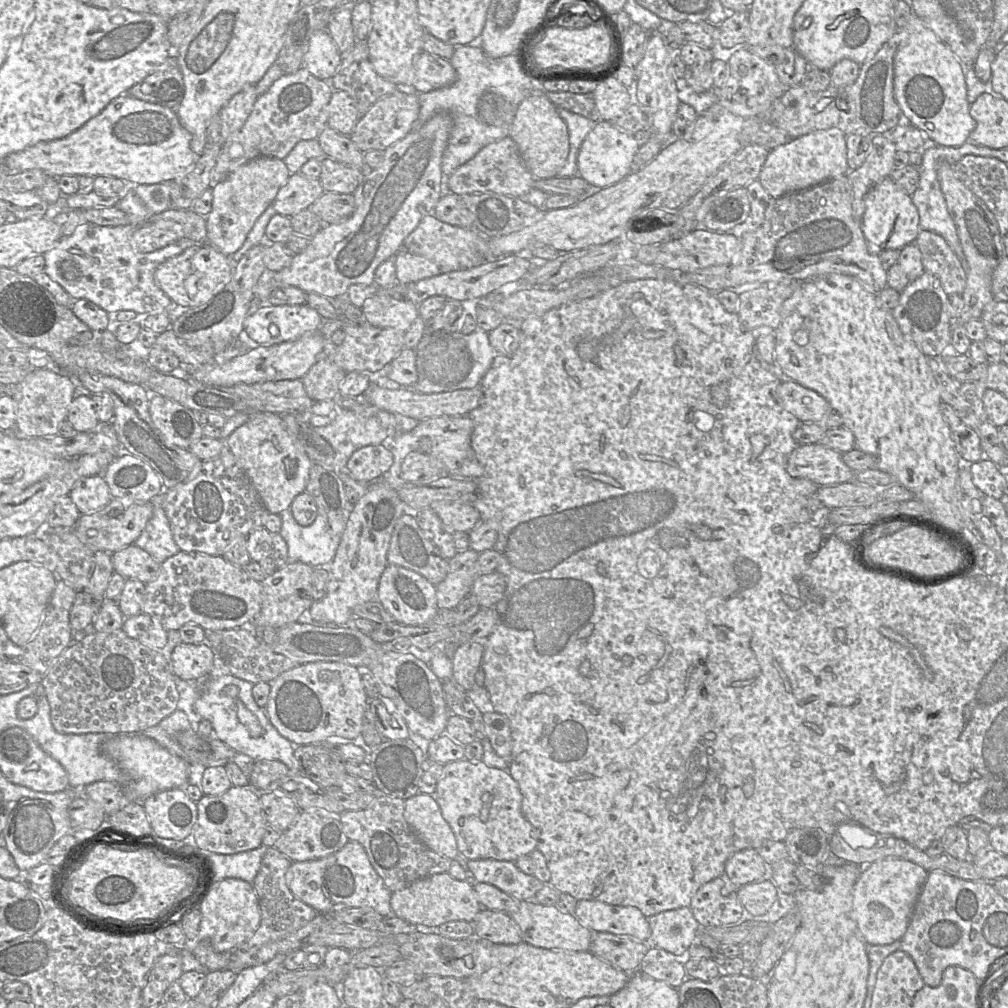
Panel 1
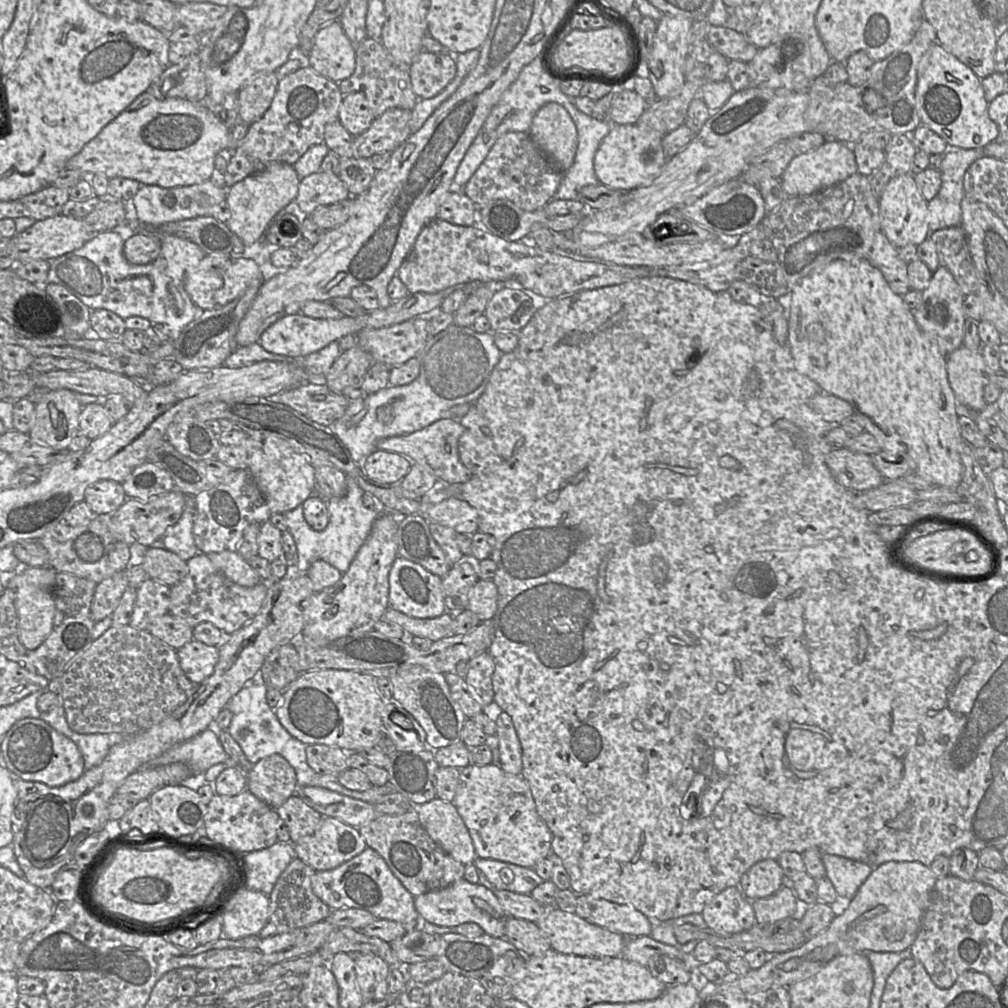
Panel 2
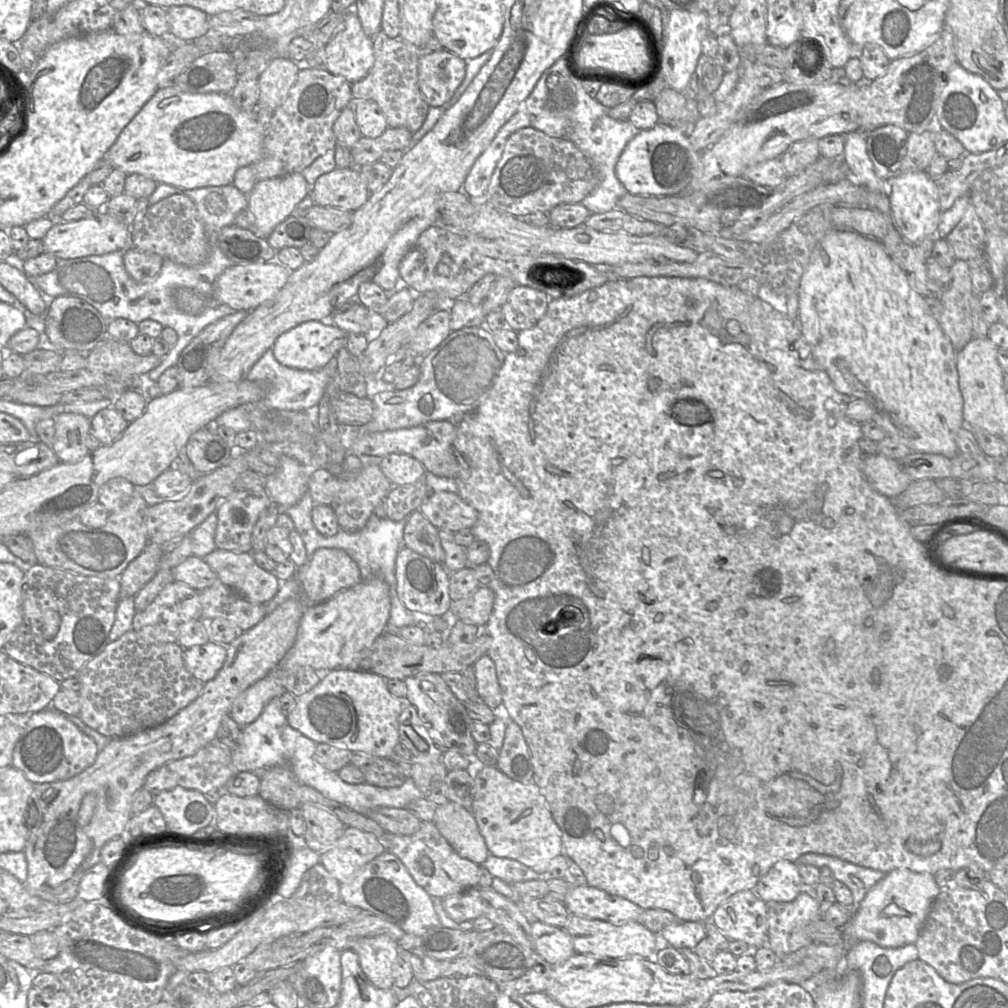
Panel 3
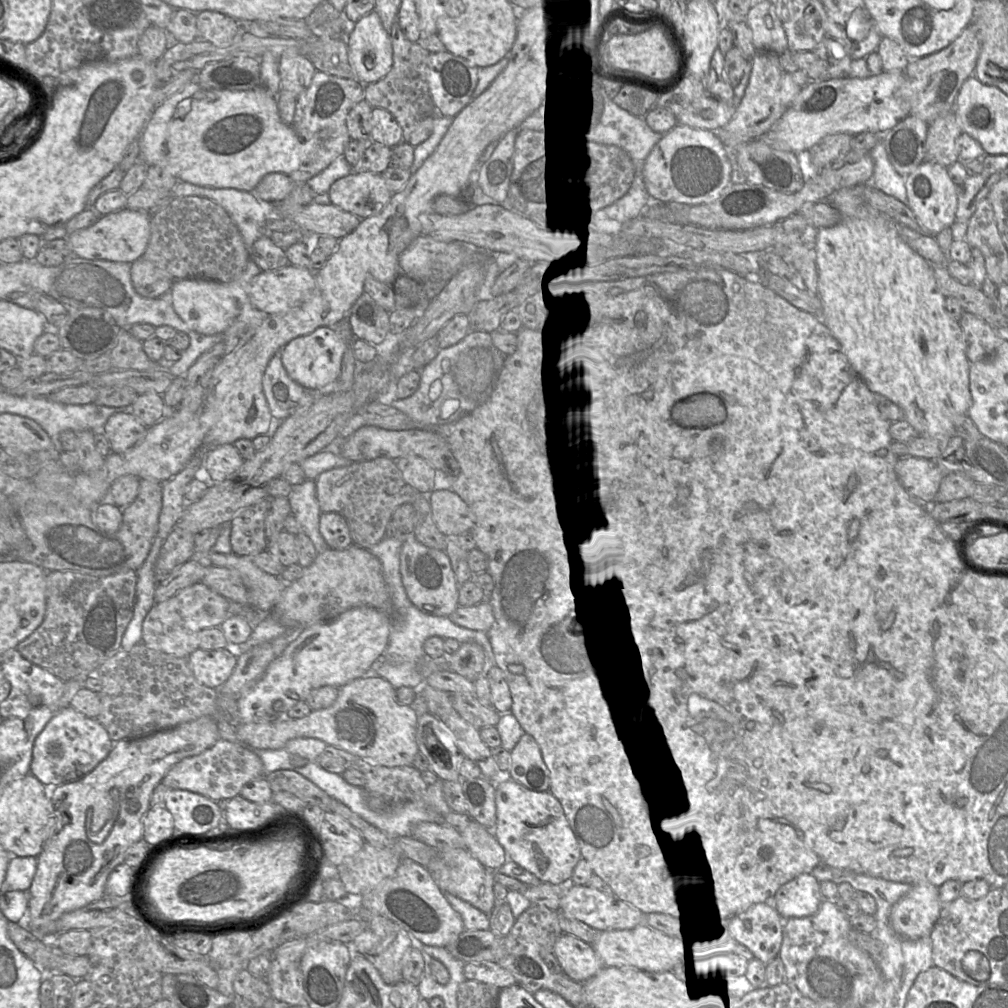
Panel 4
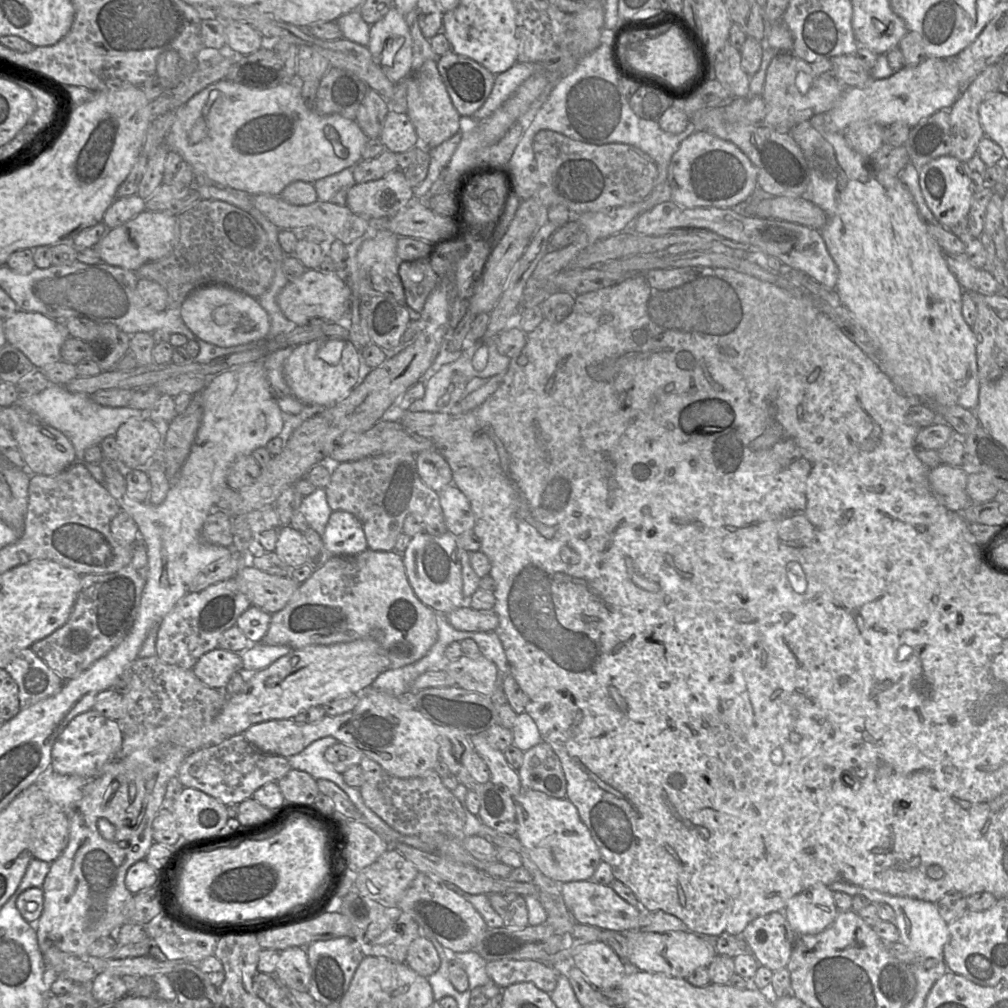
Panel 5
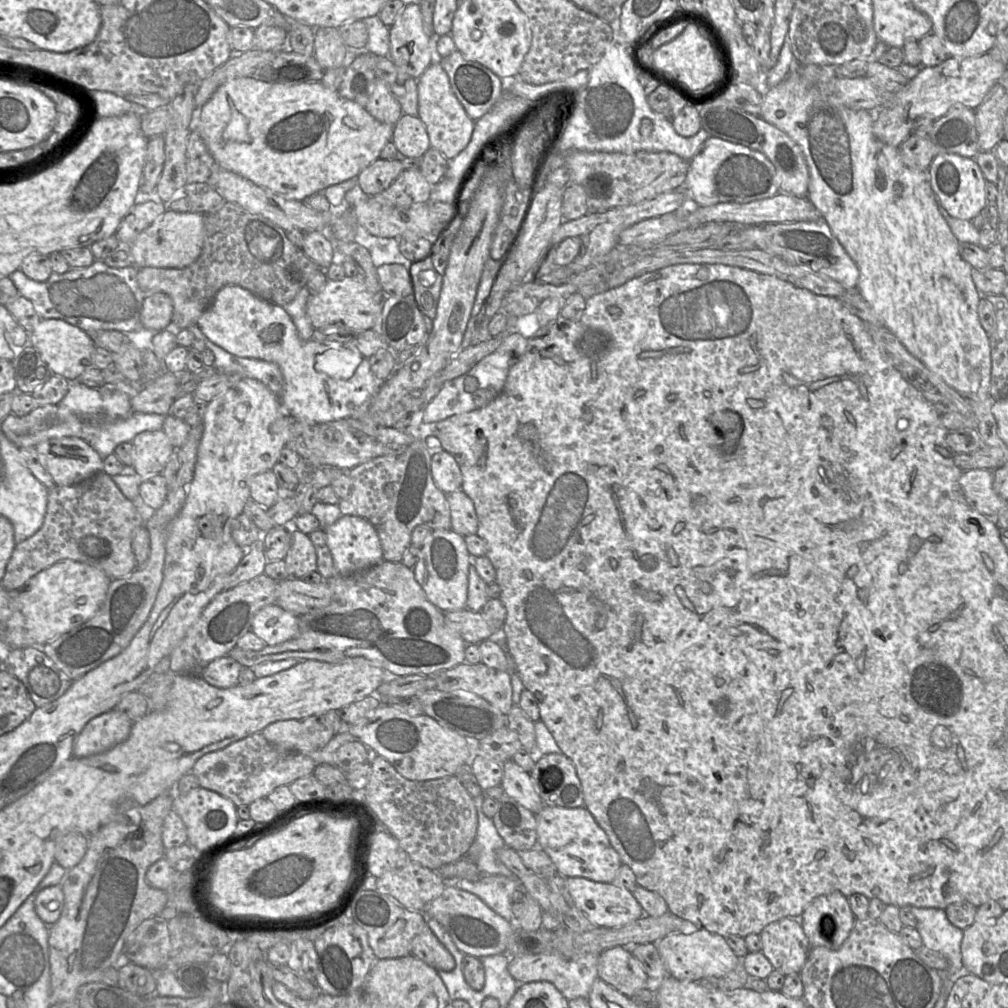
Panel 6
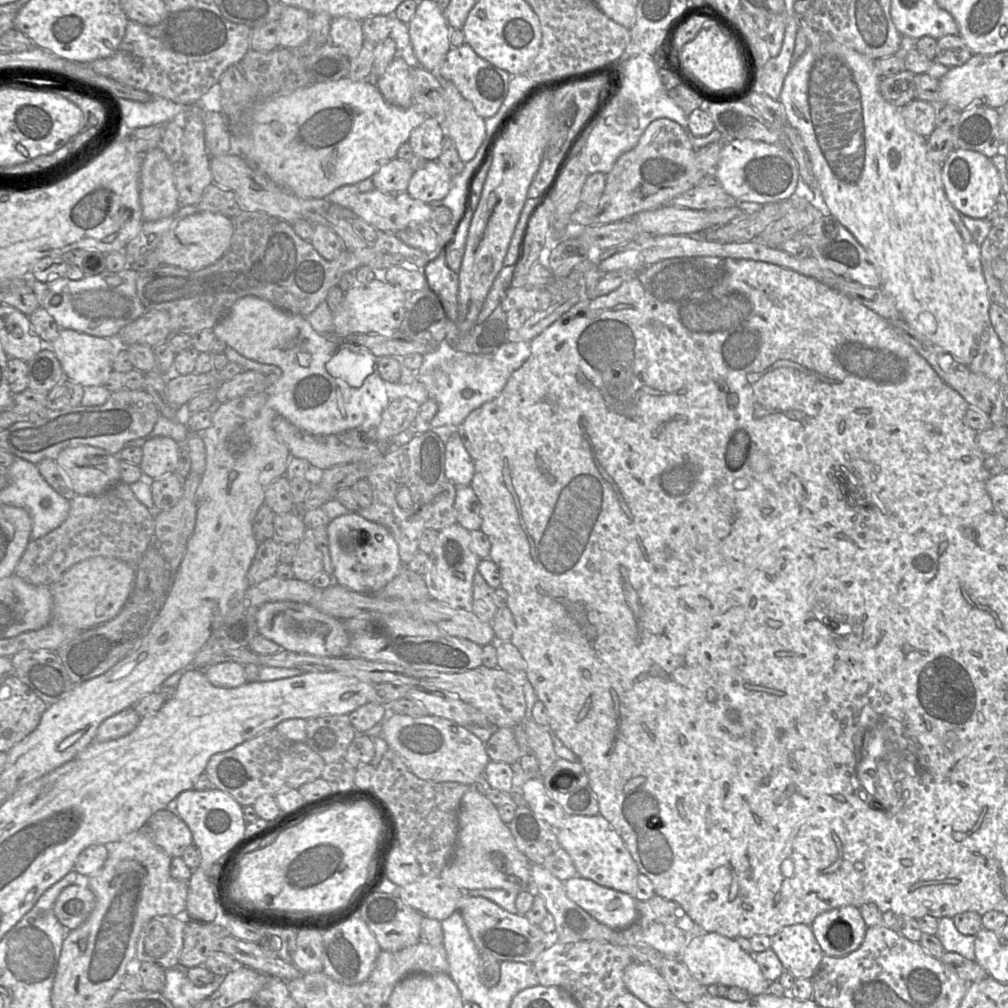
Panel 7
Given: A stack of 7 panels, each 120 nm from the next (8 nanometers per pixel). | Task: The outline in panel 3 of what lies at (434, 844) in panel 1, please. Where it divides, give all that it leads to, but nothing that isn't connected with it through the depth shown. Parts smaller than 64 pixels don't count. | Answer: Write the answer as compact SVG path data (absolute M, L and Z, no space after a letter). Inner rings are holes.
M447 802L436 808L433 823L462 858L482 865L490 856L485 840L470 811L456 803Z

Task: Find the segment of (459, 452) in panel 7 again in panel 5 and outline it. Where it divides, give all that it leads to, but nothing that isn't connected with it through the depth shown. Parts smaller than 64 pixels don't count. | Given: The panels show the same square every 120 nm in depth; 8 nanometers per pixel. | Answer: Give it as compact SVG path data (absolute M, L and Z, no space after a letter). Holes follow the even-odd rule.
M425 450L416 454L418 473L423 482L439 492L453 482L452 470L437 450Z

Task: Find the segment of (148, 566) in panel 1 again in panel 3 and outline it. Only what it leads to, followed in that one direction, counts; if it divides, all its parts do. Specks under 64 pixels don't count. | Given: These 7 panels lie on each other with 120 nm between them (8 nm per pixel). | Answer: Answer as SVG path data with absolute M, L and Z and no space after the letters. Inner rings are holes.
M190 556L172 568L172 574L175 581L184 582L197 591L210 587L219 580L208 564L196 556Z

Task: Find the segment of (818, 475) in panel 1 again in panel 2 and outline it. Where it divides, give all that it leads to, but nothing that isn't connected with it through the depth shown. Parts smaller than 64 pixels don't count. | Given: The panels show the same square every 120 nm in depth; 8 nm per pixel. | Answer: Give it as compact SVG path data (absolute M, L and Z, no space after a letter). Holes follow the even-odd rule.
M833 448L826 464L835 480L849 491L864 492L884 483L870 455L847 448Z

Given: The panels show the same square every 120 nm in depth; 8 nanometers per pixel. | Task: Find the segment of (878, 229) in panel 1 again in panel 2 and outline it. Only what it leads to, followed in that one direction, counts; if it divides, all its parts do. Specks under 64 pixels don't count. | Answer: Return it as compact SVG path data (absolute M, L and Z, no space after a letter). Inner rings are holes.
M913 175L898 176L890 180L879 195L881 228L896 247L919 245L928 239L927 201L922 197Z

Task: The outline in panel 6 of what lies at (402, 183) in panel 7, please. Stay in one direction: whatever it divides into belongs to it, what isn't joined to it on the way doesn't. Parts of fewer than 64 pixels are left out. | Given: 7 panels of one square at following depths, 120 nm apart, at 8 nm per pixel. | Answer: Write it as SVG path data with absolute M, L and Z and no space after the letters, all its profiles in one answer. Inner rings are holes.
M378 159L357 176L360 188L370 196L382 193L404 171L403 164L396 159Z

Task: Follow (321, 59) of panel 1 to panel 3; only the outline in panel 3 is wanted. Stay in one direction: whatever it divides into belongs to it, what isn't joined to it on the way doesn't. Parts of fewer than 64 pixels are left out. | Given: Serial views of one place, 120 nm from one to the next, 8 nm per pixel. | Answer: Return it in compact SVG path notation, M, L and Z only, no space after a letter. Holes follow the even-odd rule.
M353 10L343 14L344 21L324 49L324 69L353 83L363 79L374 65L373 42Z

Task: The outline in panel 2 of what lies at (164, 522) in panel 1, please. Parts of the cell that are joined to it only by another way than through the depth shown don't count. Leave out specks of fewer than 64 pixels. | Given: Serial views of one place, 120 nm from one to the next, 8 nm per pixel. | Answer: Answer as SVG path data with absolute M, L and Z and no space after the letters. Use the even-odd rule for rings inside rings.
M187 496L187 505L180 519L167 529L161 539L162 547L177 554L181 559L188 559L200 553L193 537L193 524L196 509L192 496Z

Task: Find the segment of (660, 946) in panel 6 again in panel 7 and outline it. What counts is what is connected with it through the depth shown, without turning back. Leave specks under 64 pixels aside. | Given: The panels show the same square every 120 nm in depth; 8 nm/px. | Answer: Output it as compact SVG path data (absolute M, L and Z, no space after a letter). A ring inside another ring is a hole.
M709 932L692 938L679 959L687 966L692 976L702 985L723 984L745 989L751 996L767 993L770 981L764 977L754 958L754 953L744 951L735 939Z

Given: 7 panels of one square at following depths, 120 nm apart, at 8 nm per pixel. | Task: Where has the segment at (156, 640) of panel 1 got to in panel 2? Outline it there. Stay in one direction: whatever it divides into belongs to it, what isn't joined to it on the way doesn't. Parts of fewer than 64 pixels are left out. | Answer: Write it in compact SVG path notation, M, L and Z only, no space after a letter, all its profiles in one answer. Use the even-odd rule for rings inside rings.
M165 614L152 620L145 631L177 650L193 640L192 630L183 619Z

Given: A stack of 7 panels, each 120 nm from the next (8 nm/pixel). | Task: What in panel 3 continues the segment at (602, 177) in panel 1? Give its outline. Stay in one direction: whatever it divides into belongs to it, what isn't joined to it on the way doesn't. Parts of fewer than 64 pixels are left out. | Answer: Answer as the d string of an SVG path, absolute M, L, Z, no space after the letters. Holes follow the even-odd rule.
M660 121L651 129L639 130L620 155L615 172L631 194L686 194L691 190L691 182L700 156L701 151L694 148L686 132L670 123Z

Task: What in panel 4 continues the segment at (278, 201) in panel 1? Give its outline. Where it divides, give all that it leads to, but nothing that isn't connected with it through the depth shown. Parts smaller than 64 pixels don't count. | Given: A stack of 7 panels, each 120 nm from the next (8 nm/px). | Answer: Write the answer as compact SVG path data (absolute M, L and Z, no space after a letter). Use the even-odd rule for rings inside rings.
M352 171L336 180L327 194L331 204L363 219L380 213L393 192L381 174Z

